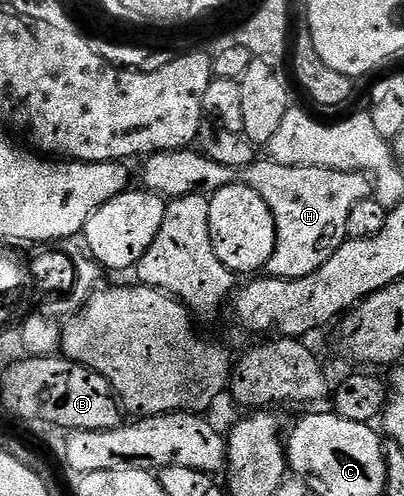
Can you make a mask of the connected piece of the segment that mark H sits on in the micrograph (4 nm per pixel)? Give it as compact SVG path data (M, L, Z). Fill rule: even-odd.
M255 159L248 168L241 170L240 181L268 203L276 223L276 247L265 272L289 281L312 275L312 271L328 263L333 253L348 240L348 214L352 207L372 193L371 178L365 173L281 165L269 159Z

